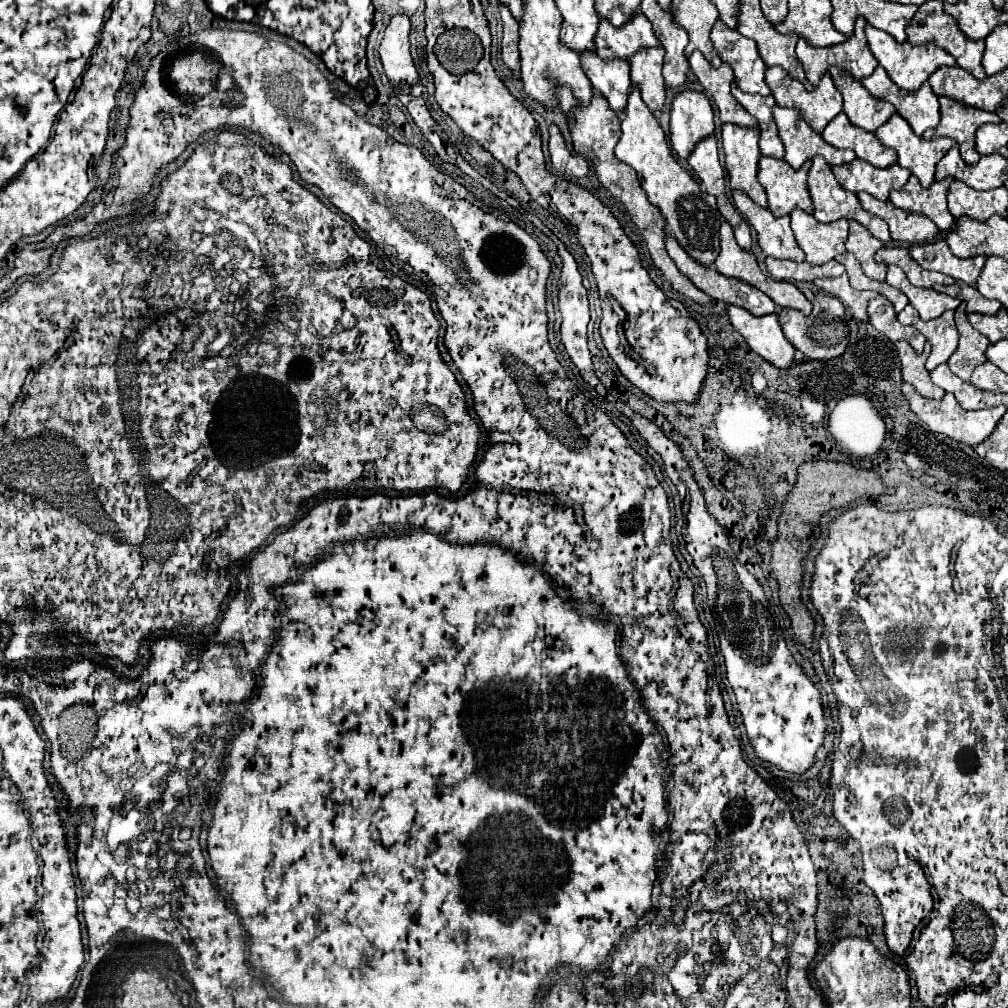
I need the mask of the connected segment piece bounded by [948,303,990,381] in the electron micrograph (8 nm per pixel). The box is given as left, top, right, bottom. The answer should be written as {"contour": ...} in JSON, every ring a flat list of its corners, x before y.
{"contour":[[964,303,956,309,954,323,956,323,956,329,960,333,960,341,958,341,958,349,948,359,948,365,962,381,970,381,970,375,972,375,974,367,982,365,986,361,984,351,986,351,990,341,988,341,988,337,978,333,968,323,966,311,964,311]]}

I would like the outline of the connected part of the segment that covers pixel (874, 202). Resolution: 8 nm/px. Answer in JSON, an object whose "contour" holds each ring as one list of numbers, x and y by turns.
{"contour":[[864,191,858,193,858,199,866,211,878,215,880,219,884,219,888,223,892,241,924,243,938,235,938,227,922,213,898,209,890,201,880,201]]}

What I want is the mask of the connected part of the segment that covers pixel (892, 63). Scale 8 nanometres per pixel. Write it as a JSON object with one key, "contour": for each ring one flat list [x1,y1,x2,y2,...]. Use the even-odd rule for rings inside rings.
{"contour":[[866,23,864,27,864,33,866,33,866,41,868,41,868,47,872,51,872,55,878,59,880,65,884,65,884,69,888,71,890,79,906,89,906,91,916,91,920,87,920,83,928,81,928,75,932,75,932,71,936,71,936,67,942,67,942,65,956,65,956,61,952,59,952,55,948,55,944,49,936,47,934,43,928,43,928,45,910,45,908,41,904,43,898,43,894,37,890,37,888,33,880,31,880,29,874,29,870,23]]}

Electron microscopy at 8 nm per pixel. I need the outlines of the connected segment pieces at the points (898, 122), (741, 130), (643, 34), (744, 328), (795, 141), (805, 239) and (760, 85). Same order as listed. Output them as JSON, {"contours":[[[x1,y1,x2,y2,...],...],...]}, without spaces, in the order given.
{"contours":[[[894,113,884,125,876,129,876,137,884,145,896,149,898,163,908,167,922,185,930,185,934,181,936,163,946,155,948,147,956,143,950,137,936,137,930,141,922,139,898,113]],[[732,123,722,125,722,149,730,187,746,191,750,199,754,199,760,207,766,207,768,199,756,179,760,159,758,137,758,127,740,127]],[[636,13,622,27,614,27,606,19,600,19,594,45,602,59,628,59,638,49,660,47,660,41,656,39,648,19,644,19,642,13]],[[728,305,728,315,730,323,746,339,750,349,764,357,768,363,778,369,786,369,794,363,794,347,786,339,776,313,756,317,742,307]],[[776,105,772,113,786,149,784,159,792,167,802,167,802,163,806,159,812,159,814,155,824,155,828,165,844,165,850,163,850,159,854,157,852,151,832,147,822,139,822,135,812,131,812,127,802,119,798,109,786,109]],[[794,209,790,213,790,225,798,245,806,253,806,261,812,265,824,265,836,255,844,253,844,241,848,237,848,221,838,219,834,223,818,223,810,213]],[[716,19,710,39,722,57,724,63,732,65,736,73,738,87,746,93,758,93,758,95,772,95,770,87,764,81,766,65,758,55,758,47,752,39,740,35,736,29,724,27,720,19]]]}

